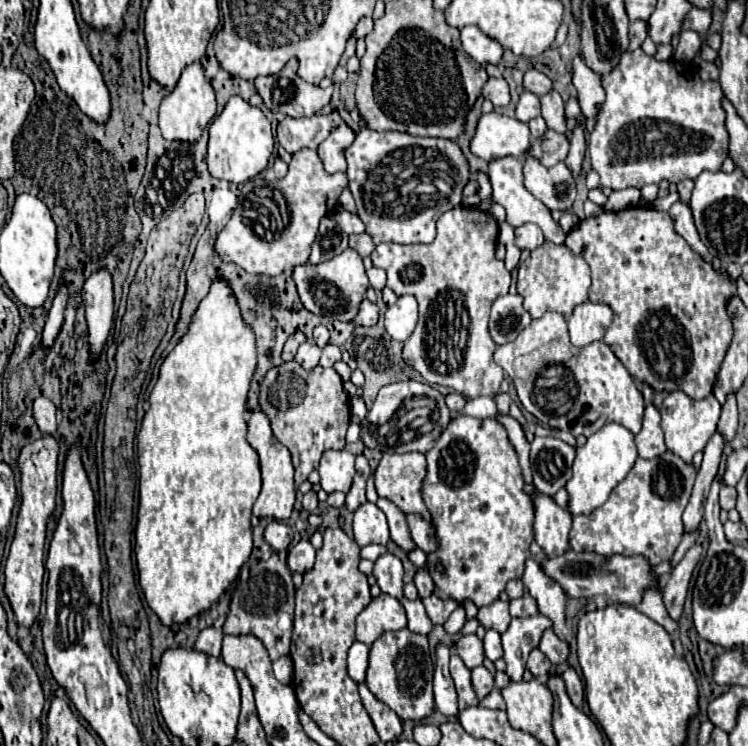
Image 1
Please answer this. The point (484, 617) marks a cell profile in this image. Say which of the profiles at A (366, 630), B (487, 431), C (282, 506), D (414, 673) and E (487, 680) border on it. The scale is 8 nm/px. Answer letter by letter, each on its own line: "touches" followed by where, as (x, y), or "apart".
A: apart
B: touches (489, 603)
C: apart
D: apart
E: apart

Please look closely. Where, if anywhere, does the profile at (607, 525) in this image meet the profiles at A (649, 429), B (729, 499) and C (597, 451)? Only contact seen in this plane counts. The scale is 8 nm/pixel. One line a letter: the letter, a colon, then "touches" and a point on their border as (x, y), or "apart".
A: touches (652, 458)
B: apart
C: touches (609, 493)

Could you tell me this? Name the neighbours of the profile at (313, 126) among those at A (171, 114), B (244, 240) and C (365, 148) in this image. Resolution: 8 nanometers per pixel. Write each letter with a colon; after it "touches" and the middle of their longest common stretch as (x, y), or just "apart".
A: apart
B: touches (304, 148)
C: apart

